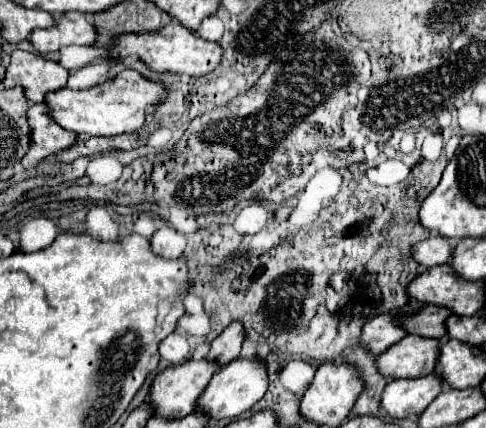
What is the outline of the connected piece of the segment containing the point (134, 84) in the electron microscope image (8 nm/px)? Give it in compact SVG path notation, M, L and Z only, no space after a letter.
M123 69L111 81L91 87L91 89L73 91L65 87L65 89L53 91L49 93L49 97L45 97L45 103L49 105L53 119L65 129L75 131L75 133L95 135L95 137L109 137L109 135L139 131L145 125L147 111L163 103L165 97L167 93L165 93L163 83L151 81L135 69Z

